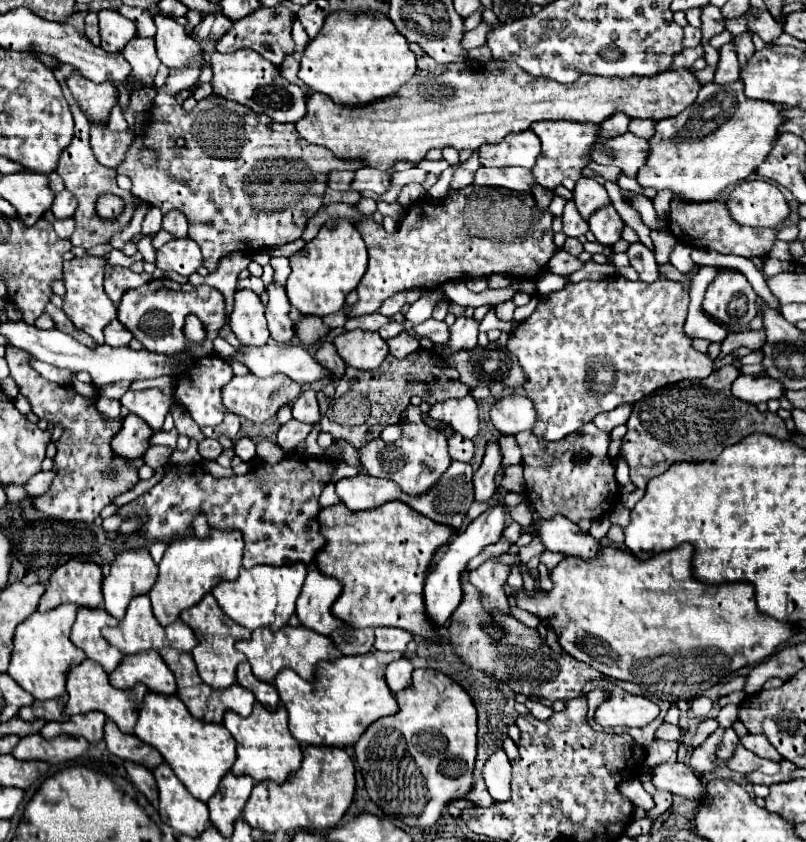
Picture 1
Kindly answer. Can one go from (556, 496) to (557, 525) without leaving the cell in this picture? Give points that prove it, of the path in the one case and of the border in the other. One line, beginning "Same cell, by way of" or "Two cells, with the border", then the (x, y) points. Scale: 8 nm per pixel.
Two cells, with the border (536, 517), (550, 519), (553, 515), (561, 514), (568, 518), (568, 520), (571, 520), (572, 522), (575, 522), (578, 525)

